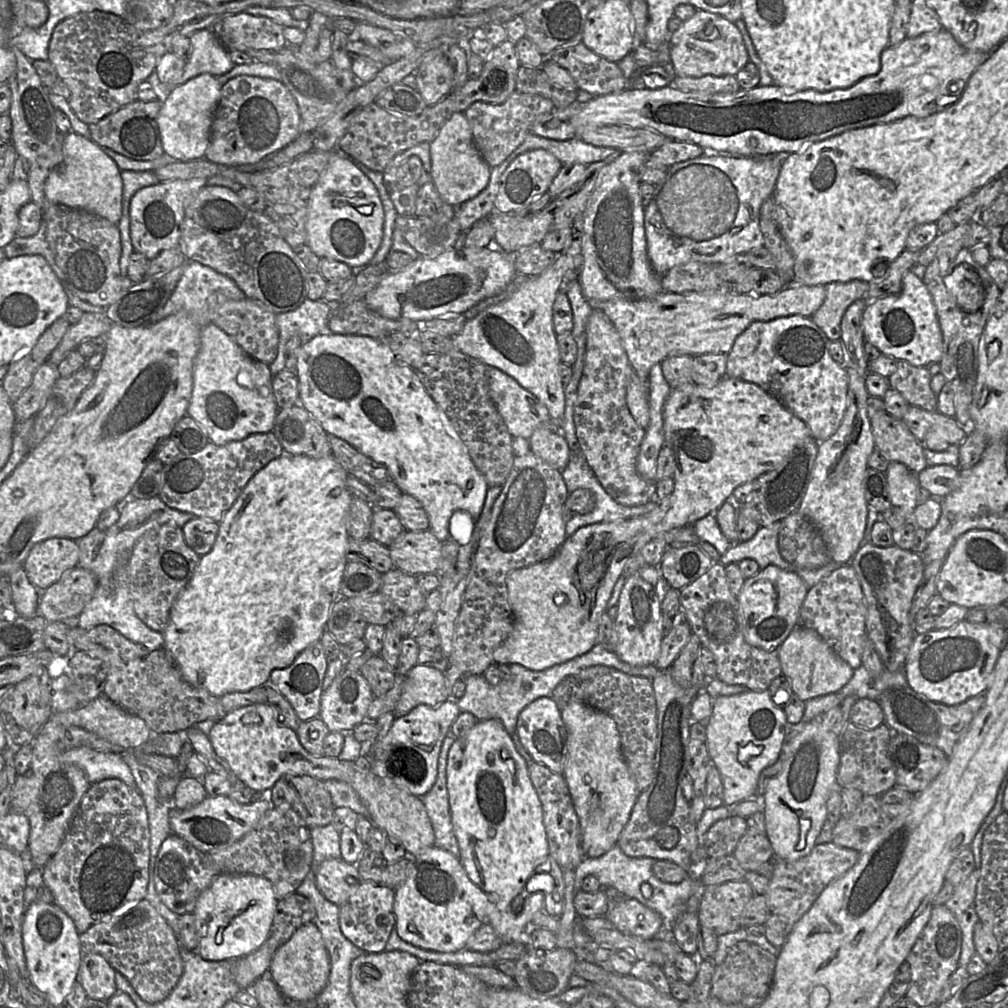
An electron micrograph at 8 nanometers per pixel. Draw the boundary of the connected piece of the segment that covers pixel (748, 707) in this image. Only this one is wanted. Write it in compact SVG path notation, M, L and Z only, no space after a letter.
M768 689L718 696L712 700L712 713L706 726L707 747L711 763L721 776L724 805L734 806L756 798L759 775L778 760L786 732L784 710L773 704Z

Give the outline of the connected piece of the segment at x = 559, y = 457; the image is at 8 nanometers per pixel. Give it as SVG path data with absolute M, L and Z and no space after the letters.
M539 427L528 440L531 451L550 467L560 472L566 467L571 450L561 432Z

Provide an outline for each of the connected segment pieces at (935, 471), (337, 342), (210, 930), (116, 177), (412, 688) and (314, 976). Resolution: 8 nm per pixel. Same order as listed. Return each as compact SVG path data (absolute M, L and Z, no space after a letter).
M949 465L928 466L917 474L919 486L929 491L932 498L943 498L960 485L960 470Z
M327 333L317 335L303 343L298 348L296 357L295 373L299 381L299 404L321 424L326 433L345 440L359 452L386 466L400 490L415 497L422 504L429 518L429 530L440 542L445 542L450 535L449 529L455 528L455 523L450 524L450 519L457 511L466 512L473 520L480 516L489 488L484 476L474 465L467 447L456 434L445 412L426 391L416 371L401 361L387 345L368 336Z
M220 873L199 896L195 916L198 953L209 961L238 960L269 937L278 900L272 883L253 874Z
M72 131L64 136L62 161L48 175L44 192L51 203L84 210L115 224L122 216L121 170L93 140Z
M417 664L405 675L402 693L393 713L398 718L408 714L417 705L440 705L448 699L444 673Z
M313 922L302 925L286 943L278 948L269 967L269 975L282 994L296 1002L314 999L326 986L329 974L329 953L319 928Z

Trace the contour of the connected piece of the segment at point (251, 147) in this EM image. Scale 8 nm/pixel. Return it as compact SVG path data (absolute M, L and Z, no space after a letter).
M236 76L222 86L204 158L227 166L258 163L289 145L300 134L300 122L297 102L282 81Z

